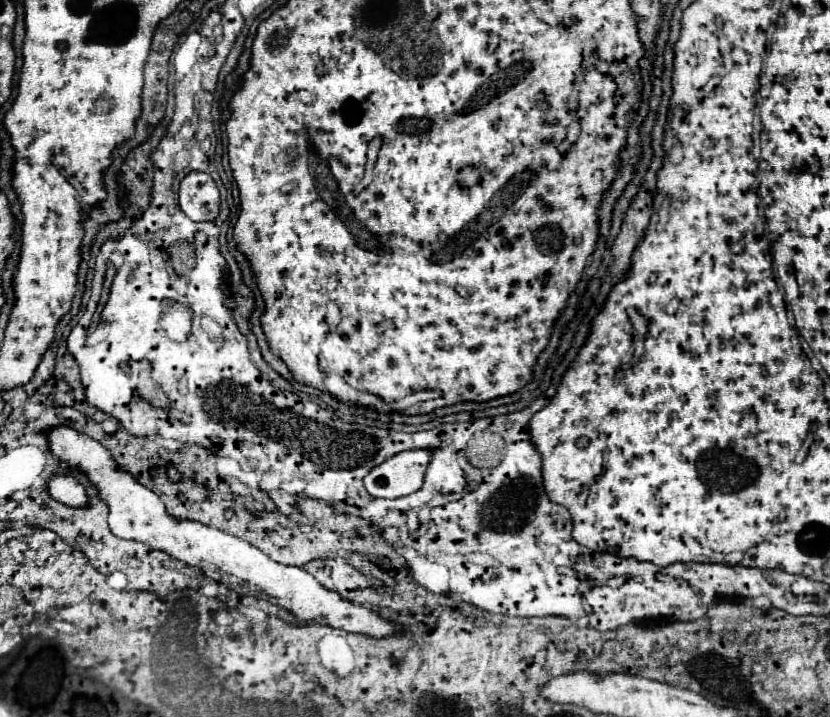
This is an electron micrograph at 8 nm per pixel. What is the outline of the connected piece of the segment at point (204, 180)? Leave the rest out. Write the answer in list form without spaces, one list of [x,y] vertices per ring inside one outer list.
[[[192,171],[182,179],[180,209],[192,221],[214,221],[220,215],[220,191],[208,173]]]

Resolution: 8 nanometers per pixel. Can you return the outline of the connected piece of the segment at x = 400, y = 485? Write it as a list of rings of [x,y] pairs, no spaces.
[[[430,449],[402,451],[392,459],[384,461],[382,465],[374,467],[364,477],[364,485],[374,497],[398,499],[404,495],[412,495],[422,487],[430,459]]]

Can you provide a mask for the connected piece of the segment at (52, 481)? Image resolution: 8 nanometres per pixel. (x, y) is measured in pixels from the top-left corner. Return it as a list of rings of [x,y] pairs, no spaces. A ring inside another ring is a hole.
[[[54,473],[48,477],[48,493],[58,503],[64,503],[74,509],[84,509],[90,505],[90,495],[86,487],[82,487],[76,477],[68,473]]]

